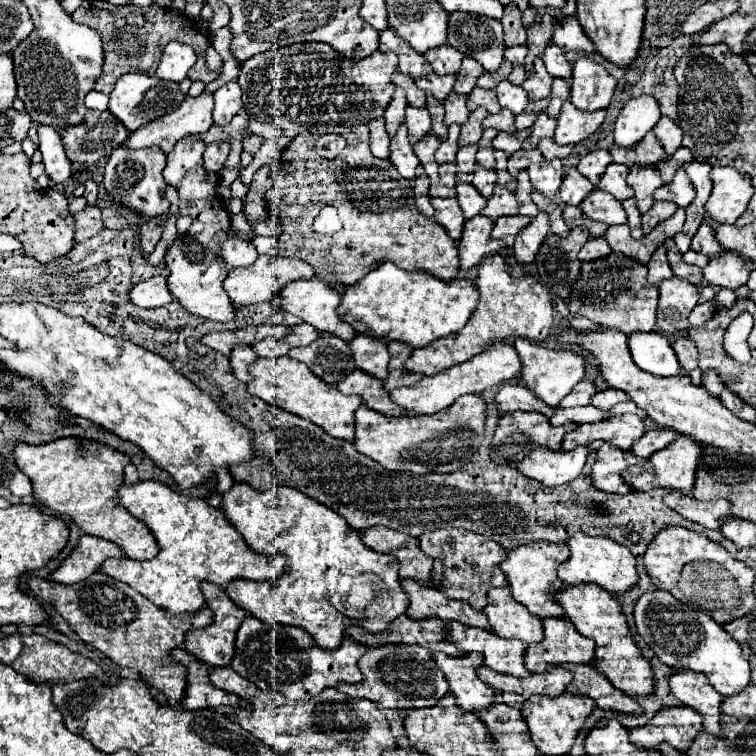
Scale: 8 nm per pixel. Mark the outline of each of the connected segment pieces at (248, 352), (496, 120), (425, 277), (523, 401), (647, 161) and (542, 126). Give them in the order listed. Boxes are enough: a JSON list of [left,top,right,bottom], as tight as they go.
[[230,347,258,383],[484,109,516,131],[338,261,478,347],[496,385,558,417],[610,133,666,165],[528,113,556,147]]

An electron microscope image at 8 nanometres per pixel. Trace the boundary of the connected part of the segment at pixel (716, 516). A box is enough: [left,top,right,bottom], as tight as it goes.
[664,491,732,529]

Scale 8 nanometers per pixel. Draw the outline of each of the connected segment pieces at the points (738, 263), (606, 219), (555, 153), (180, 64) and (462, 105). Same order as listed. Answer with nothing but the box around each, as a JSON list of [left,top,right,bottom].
[[704,251,750,289],[580,189,626,225],[538,139,574,161],[156,41,196,83],[444,91,470,125]]

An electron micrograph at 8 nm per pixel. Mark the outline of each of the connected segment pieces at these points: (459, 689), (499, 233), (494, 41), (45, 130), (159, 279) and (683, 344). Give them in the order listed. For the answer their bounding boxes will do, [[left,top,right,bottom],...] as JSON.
[[432,653,496,711],[492,215,530,247],[448,11,504,71],[38,125,70,183],[130,273,172,309],[674,337,698,371]]

